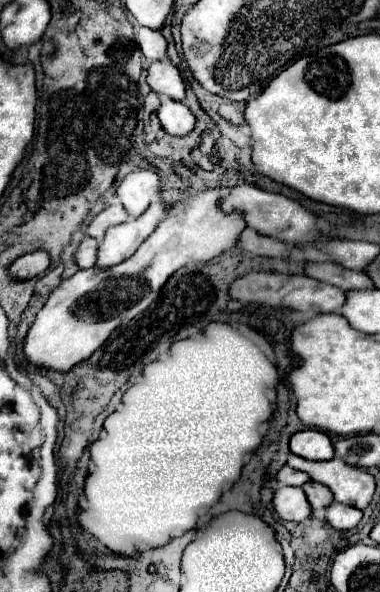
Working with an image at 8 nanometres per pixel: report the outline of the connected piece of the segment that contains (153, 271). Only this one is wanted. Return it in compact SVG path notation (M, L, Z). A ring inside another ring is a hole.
M210 189L188 199L176 215L168 215L156 227L130 259L112 267L80 269L68 281L62 281L38 311L36 321L24 339L24 355L28 361L50 369L62 369L62 373L64 369L72 369L72 365L88 359L104 345L116 327L146 311L172 273L188 263L208 263L228 247L234 247L246 225L236 213L220 213L220 193L224 191Z

